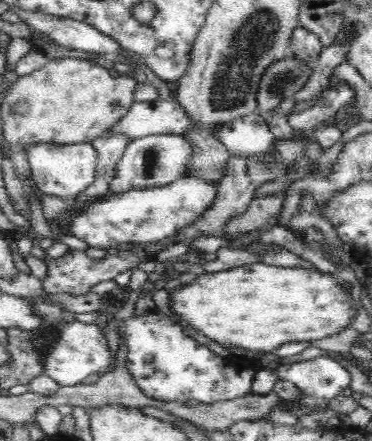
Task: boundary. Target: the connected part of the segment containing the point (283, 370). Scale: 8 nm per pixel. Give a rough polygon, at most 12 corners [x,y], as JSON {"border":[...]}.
{"border":[[319,356],[275,370],[262,367],[253,392],[270,393],[289,381],[304,404],[319,408],[341,395],[351,374]]}

